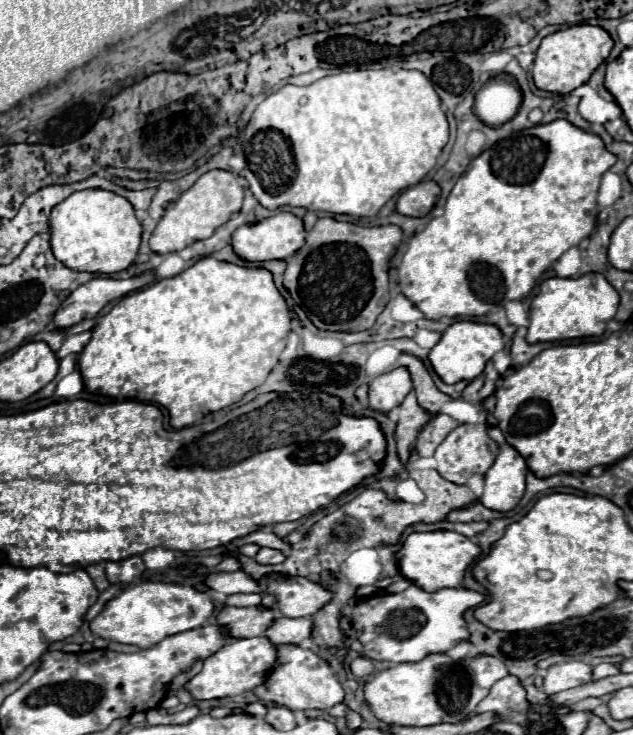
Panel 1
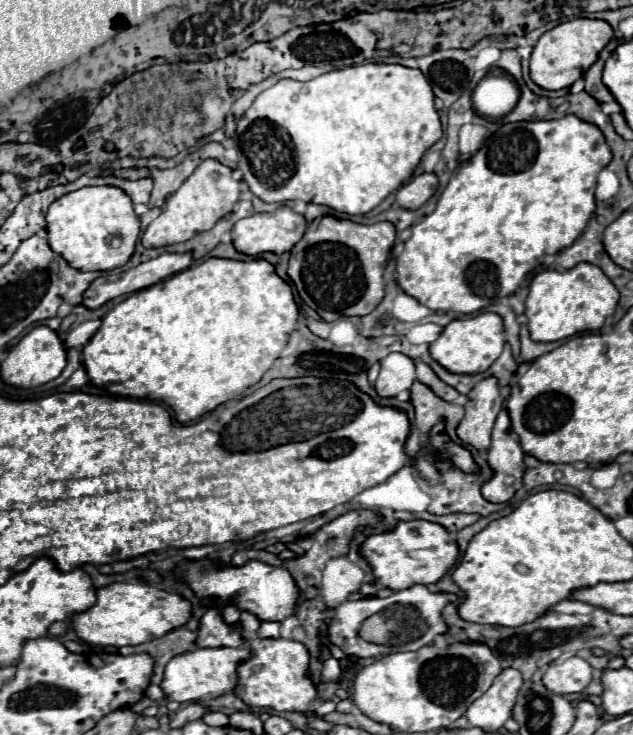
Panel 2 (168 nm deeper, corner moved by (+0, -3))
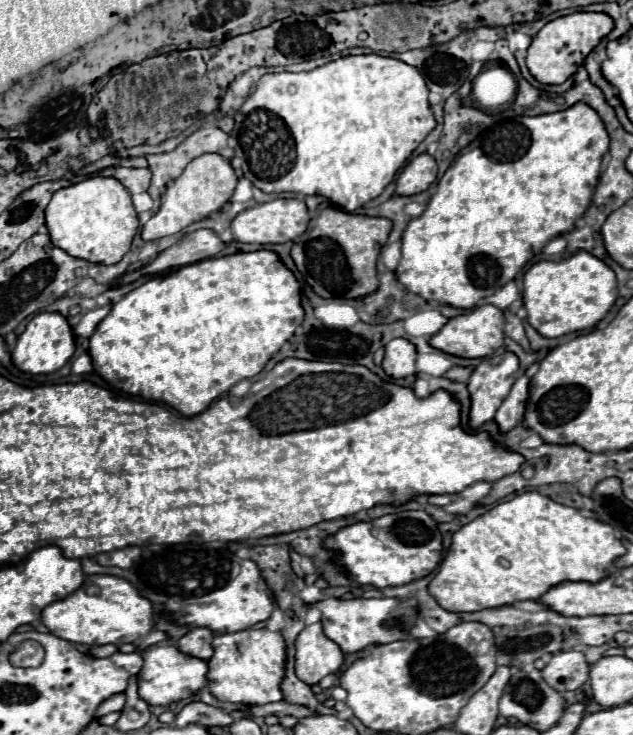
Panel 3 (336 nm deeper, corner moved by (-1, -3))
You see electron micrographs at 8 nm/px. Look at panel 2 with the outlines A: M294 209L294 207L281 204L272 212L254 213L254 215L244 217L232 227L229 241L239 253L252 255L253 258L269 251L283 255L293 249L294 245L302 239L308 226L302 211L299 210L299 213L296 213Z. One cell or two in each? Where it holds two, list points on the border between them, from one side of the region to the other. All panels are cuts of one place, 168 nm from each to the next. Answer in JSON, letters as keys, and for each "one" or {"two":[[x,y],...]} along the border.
{"A":"one"}

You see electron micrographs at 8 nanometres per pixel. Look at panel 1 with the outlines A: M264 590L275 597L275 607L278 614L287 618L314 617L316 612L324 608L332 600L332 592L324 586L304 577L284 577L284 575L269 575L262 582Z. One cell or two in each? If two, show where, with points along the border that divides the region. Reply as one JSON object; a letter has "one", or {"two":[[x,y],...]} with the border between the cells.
{"A":"one"}

